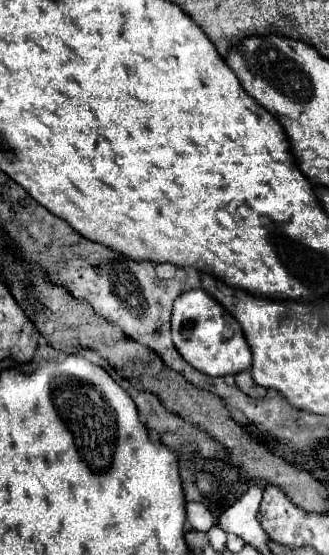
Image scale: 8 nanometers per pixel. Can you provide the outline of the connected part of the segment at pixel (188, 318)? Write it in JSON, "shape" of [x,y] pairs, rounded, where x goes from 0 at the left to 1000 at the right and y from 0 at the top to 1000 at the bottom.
{"shape":[[[581,521],[538,535],[538,542],[526,546],[520,596],[532,629],[550,636],[550,643],[623,676],[720,676],[763,661],[763,629],[745,614],[745,604],[733,600],[733,586],[720,586],[714,571],[696,568],[617,521]]]}

